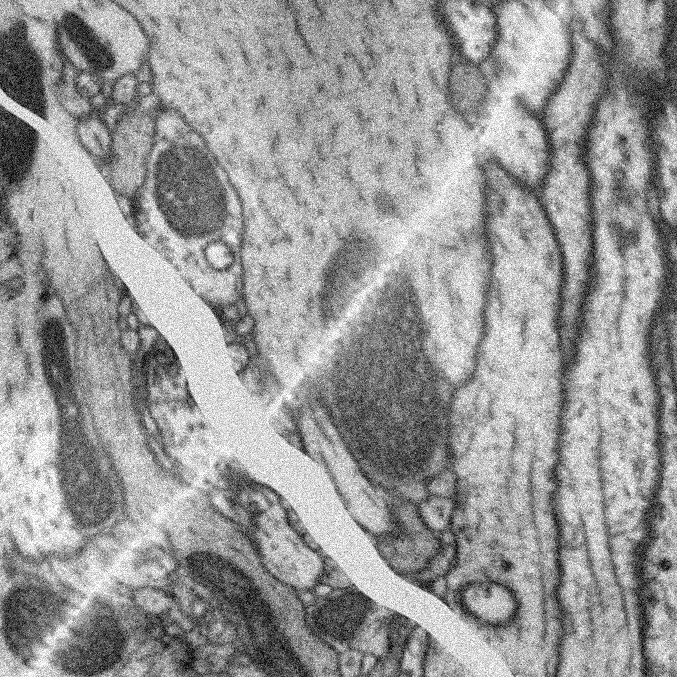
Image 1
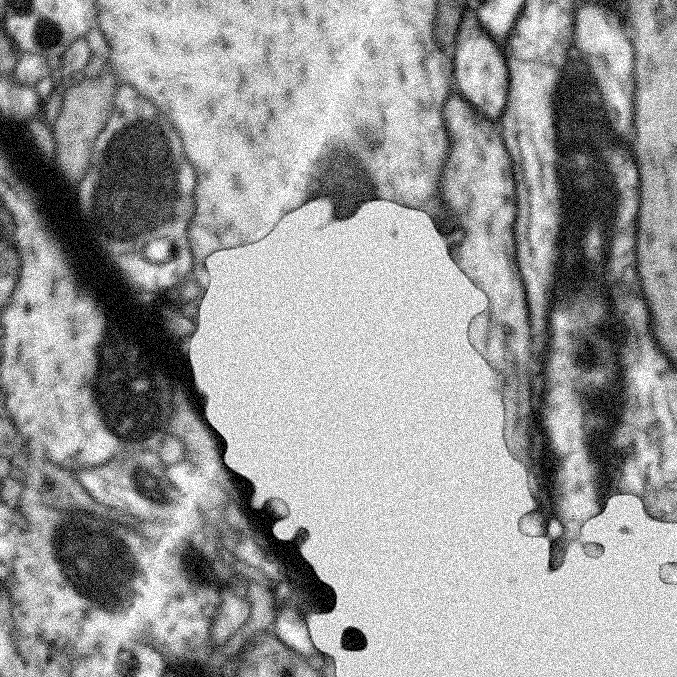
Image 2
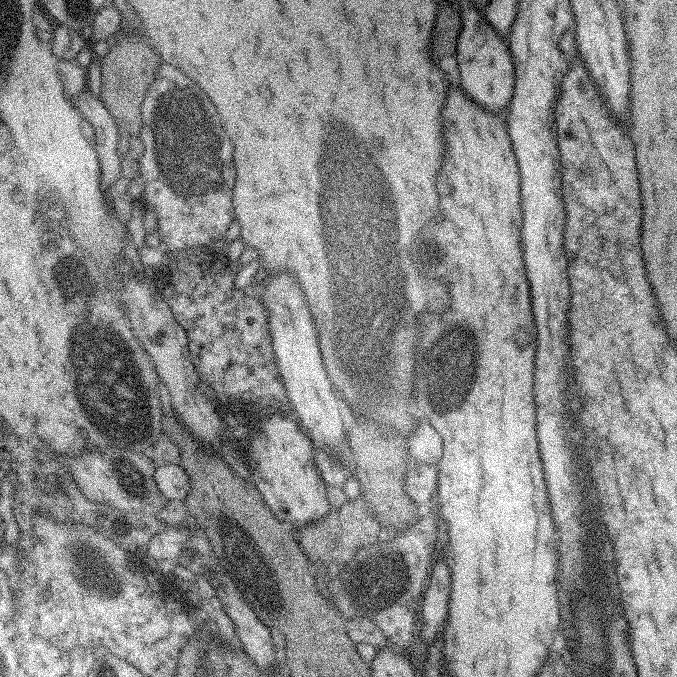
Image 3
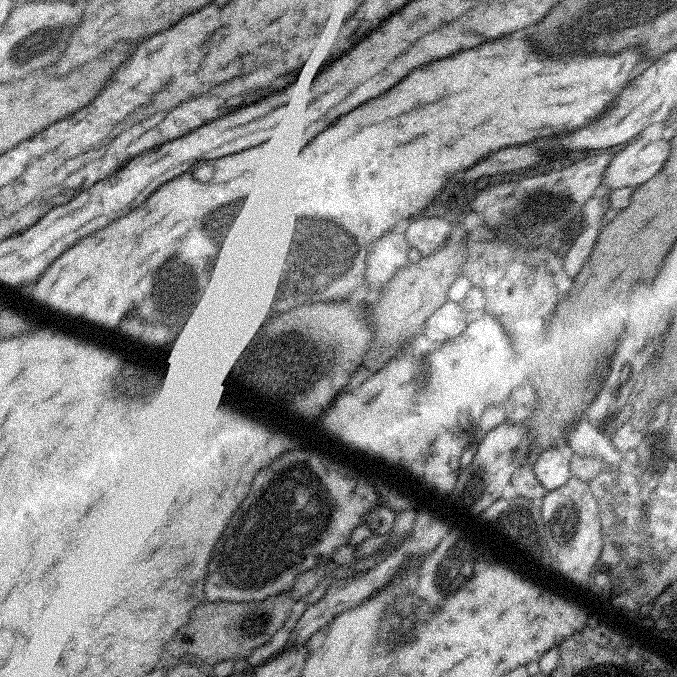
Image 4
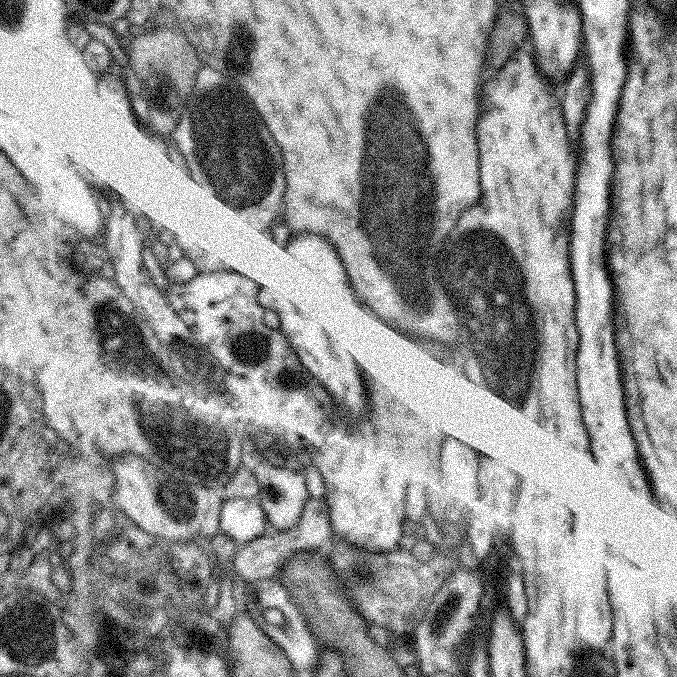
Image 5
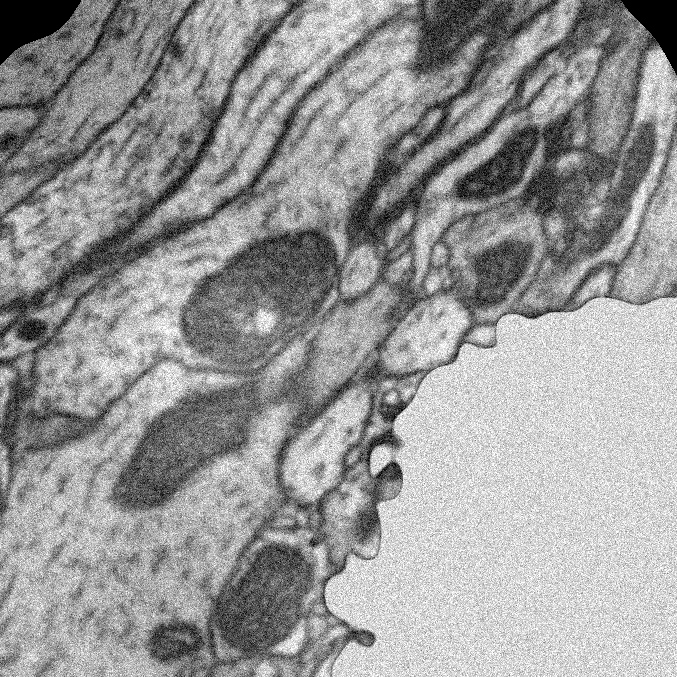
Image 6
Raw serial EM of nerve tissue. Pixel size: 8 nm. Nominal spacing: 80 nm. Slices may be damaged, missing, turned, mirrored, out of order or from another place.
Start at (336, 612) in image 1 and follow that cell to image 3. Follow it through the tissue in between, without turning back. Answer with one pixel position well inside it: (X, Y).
(386, 583)

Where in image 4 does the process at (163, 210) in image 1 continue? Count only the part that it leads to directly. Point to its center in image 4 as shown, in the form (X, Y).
(295, 513)

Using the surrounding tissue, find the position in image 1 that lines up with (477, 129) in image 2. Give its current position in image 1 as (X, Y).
(514, 184)

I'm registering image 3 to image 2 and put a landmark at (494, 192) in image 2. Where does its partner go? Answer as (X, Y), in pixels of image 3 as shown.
(497, 197)

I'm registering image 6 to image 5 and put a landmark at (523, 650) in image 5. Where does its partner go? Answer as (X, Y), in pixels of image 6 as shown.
(480, 83)

